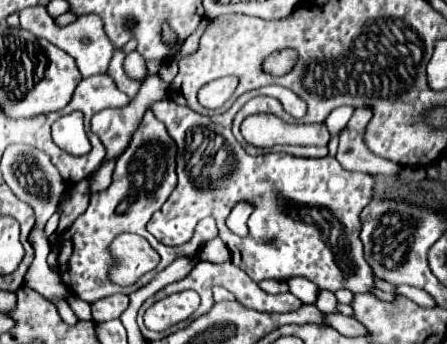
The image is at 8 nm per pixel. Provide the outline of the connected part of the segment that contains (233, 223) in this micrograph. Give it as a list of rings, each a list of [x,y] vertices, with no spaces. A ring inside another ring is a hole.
[[[249,203],[235,205],[227,219],[227,227],[237,235],[247,235],[247,217],[251,215],[251,211],[253,211],[253,207]]]

